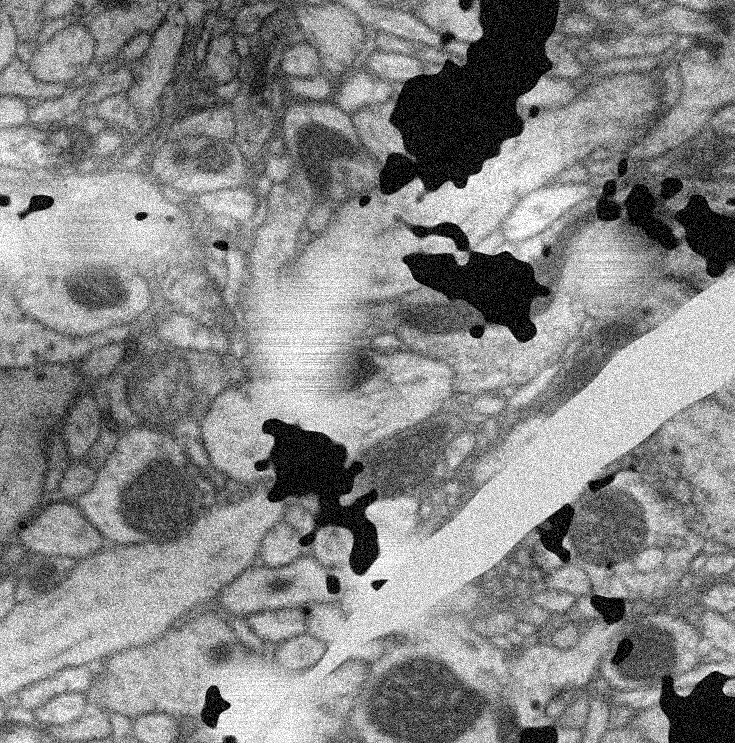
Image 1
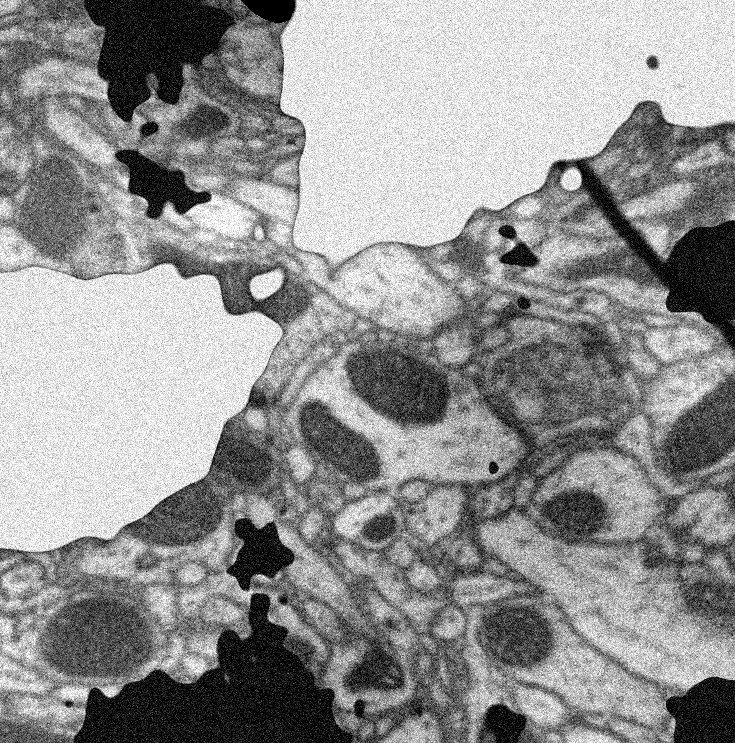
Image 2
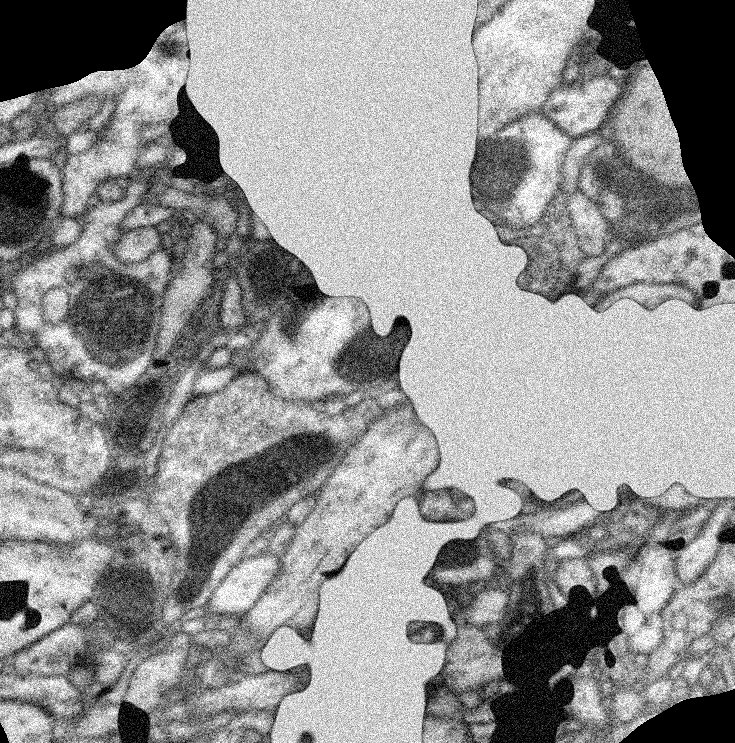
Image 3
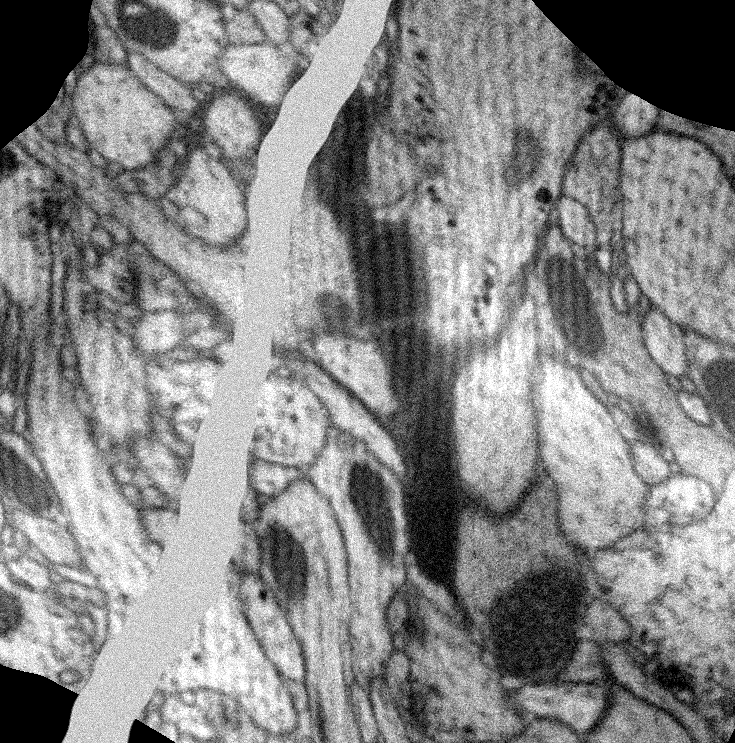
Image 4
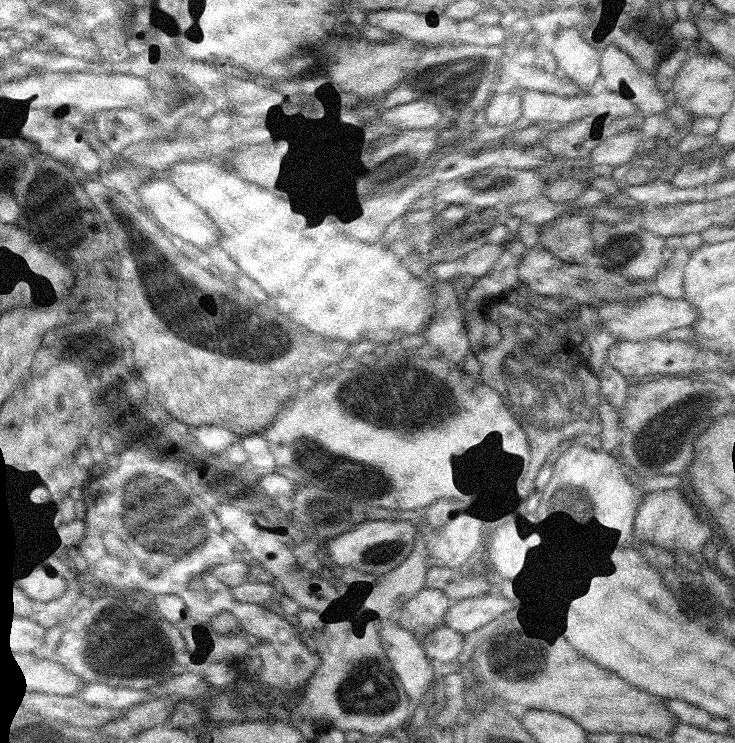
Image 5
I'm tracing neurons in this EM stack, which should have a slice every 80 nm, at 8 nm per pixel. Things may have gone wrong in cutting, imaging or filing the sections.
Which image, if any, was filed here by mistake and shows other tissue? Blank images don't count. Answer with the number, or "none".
4

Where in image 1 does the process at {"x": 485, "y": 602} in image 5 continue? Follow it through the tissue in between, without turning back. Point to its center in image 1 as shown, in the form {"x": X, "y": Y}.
{"x": 279, "y": 626}

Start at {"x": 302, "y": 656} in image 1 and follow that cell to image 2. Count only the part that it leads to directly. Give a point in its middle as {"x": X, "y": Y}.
{"x": 450, "y": 623}

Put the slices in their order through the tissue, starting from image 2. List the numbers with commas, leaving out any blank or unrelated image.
2, 5, 3, 1

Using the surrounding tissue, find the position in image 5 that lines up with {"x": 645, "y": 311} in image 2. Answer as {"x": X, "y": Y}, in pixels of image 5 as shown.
{"x": 615, "y": 328}

